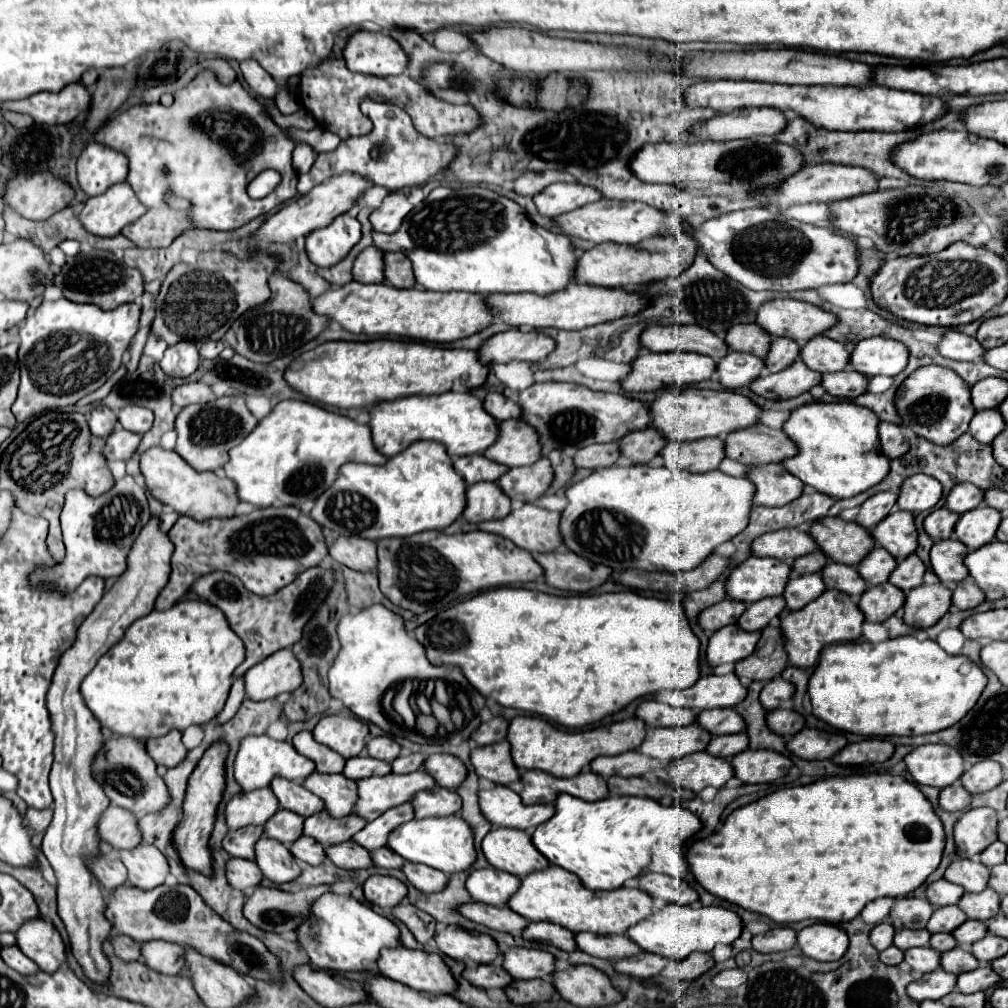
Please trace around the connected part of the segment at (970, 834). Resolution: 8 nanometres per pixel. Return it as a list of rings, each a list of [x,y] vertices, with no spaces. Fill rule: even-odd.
[[[990,807],[968,809],[962,813],[960,821],[954,827],[954,839],[958,847],[958,855],[964,859],[972,859],[980,851],[984,851],[990,843],[998,839],[998,813]]]

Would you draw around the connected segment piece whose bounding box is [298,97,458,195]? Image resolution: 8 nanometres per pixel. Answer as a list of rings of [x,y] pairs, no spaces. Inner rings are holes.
[[[364,97],[360,101],[360,111],[368,115],[368,119],[374,123],[372,133],[366,137],[352,137],[340,143],[330,153],[320,153],[316,157],[316,163],[306,175],[300,175],[298,179],[298,193],[304,195],[324,179],[330,179],[334,175],[340,175],[344,171],[354,171],[364,177],[368,177],[374,185],[384,185],[392,191],[400,191],[404,187],[414,187],[414,185],[424,185],[428,179],[434,175],[442,173],[452,159],[458,155],[458,147],[448,143],[448,141],[434,141],[430,137],[420,135],[408,113],[400,109],[398,105],[392,105],[388,101],[374,101],[370,97]]]

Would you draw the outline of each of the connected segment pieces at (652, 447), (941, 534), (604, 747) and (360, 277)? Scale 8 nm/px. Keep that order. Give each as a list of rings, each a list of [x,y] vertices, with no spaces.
[[[648,427],[648,429],[636,431],[636,433],[628,433],[618,443],[622,447],[622,455],[624,457],[628,457],[632,463],[646,465],[656,455],[662,453],[662,449],[666,447],[668,439],[664,439],[656,427]]]
[[[942,507],[942,509],[932,511],[932,513],[924,519],[924,529],[926,529],[926,533],[928,533],[934,541],[950,539],[952,533],[954,533],[954,525],[956,525],[958,519],[960,519],[960,515],[956,515],[956,513],[952,513],[950,509]]]
[[[516,717],[510,721],[508,741],[512,745],[512,759],[520,769],[540,769],[556,777],[578,775],[592,759],[602,755],[620,755],[636,751],[648,733],[648,725],[642,719],[626,719],[592,731],[560,731],[542,717]]]
[[[366,247],[354,261],[352,275],[360,283],[382,283],[384,281],[384,253],[378,247]]]

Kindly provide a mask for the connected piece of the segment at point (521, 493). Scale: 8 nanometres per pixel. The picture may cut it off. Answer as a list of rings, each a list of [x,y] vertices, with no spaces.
[[[542,457],[534,467],[516,467],[500,477],[500,487],[510,499],[524,503],[538,503],[548,487],[552,485],[554,469],[546,457]]]

